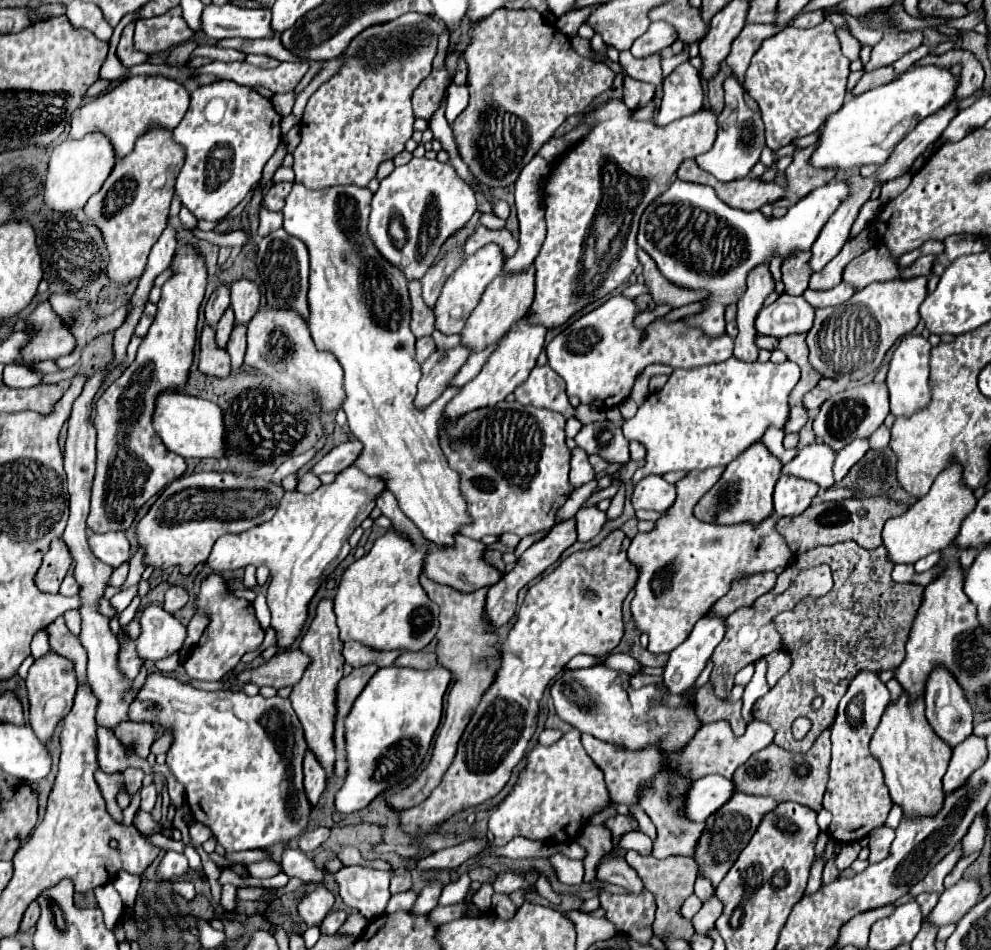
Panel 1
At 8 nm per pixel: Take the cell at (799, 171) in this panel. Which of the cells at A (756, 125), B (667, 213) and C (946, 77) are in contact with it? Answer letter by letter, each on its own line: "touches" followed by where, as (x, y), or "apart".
A: apart
B: touches (817, 187)
C: touches (818, 168)

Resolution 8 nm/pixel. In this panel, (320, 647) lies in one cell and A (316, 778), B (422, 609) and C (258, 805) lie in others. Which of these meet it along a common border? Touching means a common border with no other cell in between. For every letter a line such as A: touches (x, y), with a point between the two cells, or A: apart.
A: touches (319, 761)
B: touches (336, 622)
C: touches (299, 721)

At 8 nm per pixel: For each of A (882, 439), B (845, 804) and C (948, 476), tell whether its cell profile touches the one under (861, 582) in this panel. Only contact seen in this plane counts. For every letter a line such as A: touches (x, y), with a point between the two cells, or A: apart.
A: apart
B: touches (847, 689)
C: touches (886, 555)

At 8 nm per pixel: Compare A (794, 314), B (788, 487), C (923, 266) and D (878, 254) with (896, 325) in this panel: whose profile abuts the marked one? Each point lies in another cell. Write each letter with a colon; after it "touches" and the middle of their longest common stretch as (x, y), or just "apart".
A: touches (812, 322)
B: apart
C: touches (913, 277)
D: touches (876, 281)

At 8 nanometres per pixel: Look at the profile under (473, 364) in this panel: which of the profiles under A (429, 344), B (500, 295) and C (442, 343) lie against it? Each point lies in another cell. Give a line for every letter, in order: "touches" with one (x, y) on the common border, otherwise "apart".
A: apart
B: touches (482, 350)
C: apart

